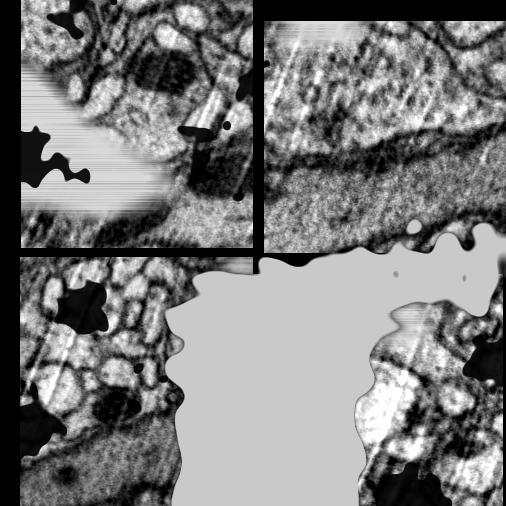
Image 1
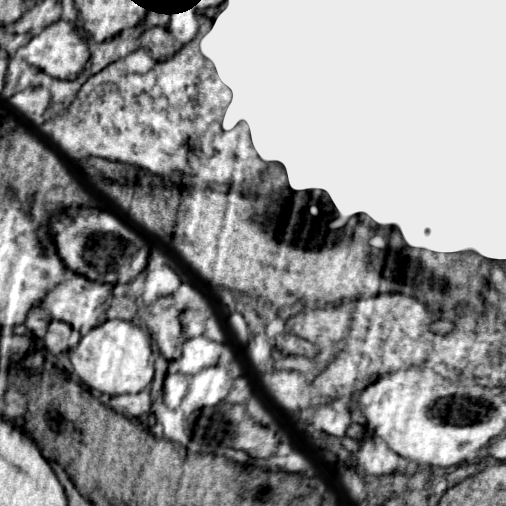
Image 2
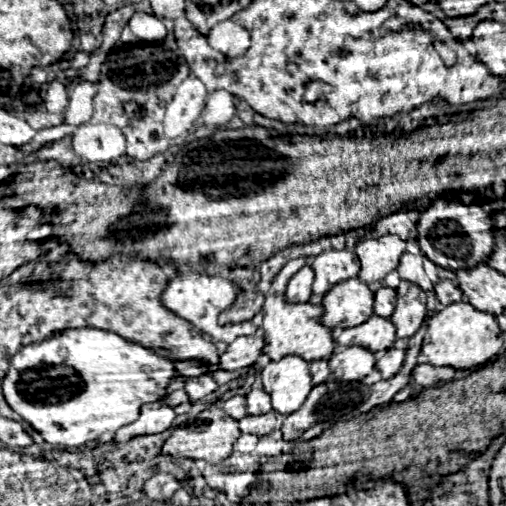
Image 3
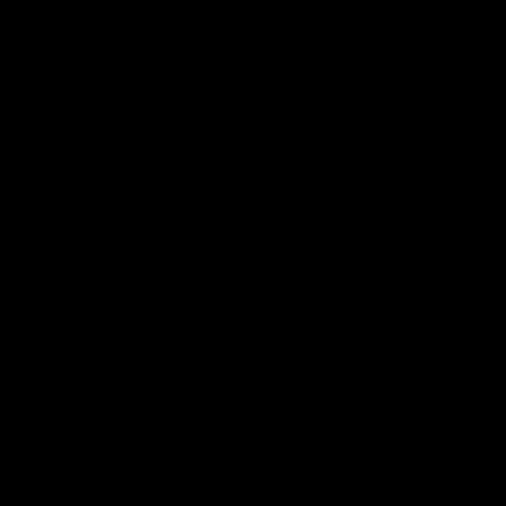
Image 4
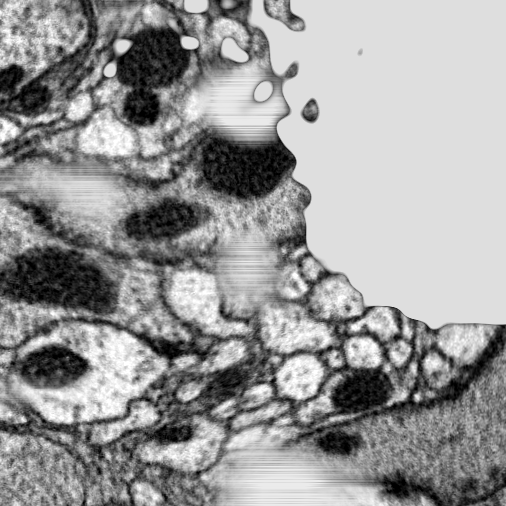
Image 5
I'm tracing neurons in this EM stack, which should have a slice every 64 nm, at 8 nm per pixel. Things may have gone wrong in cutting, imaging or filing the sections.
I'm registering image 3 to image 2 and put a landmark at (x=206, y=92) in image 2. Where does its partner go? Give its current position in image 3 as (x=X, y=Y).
(x=300, y=36)

